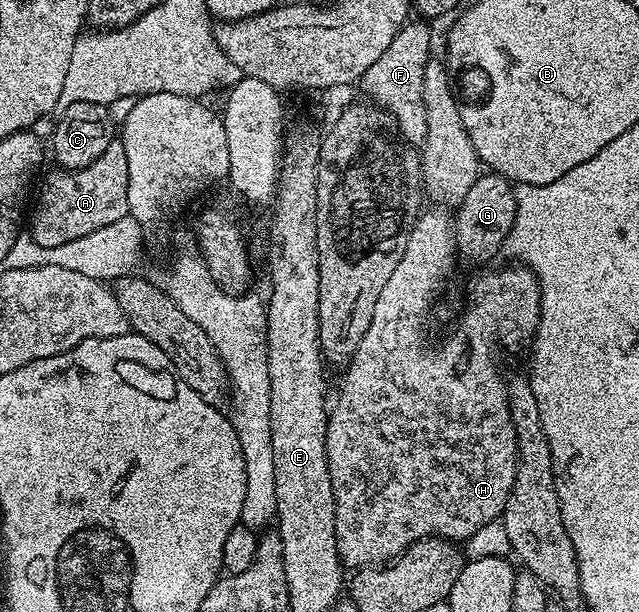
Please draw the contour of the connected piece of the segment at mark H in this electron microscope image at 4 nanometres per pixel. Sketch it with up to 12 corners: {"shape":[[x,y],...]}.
{"shape":[[422,210],[327,425],[349,569],[505,514],[517,442],[497,343],[532,340],[524,265],[453,271]]}

